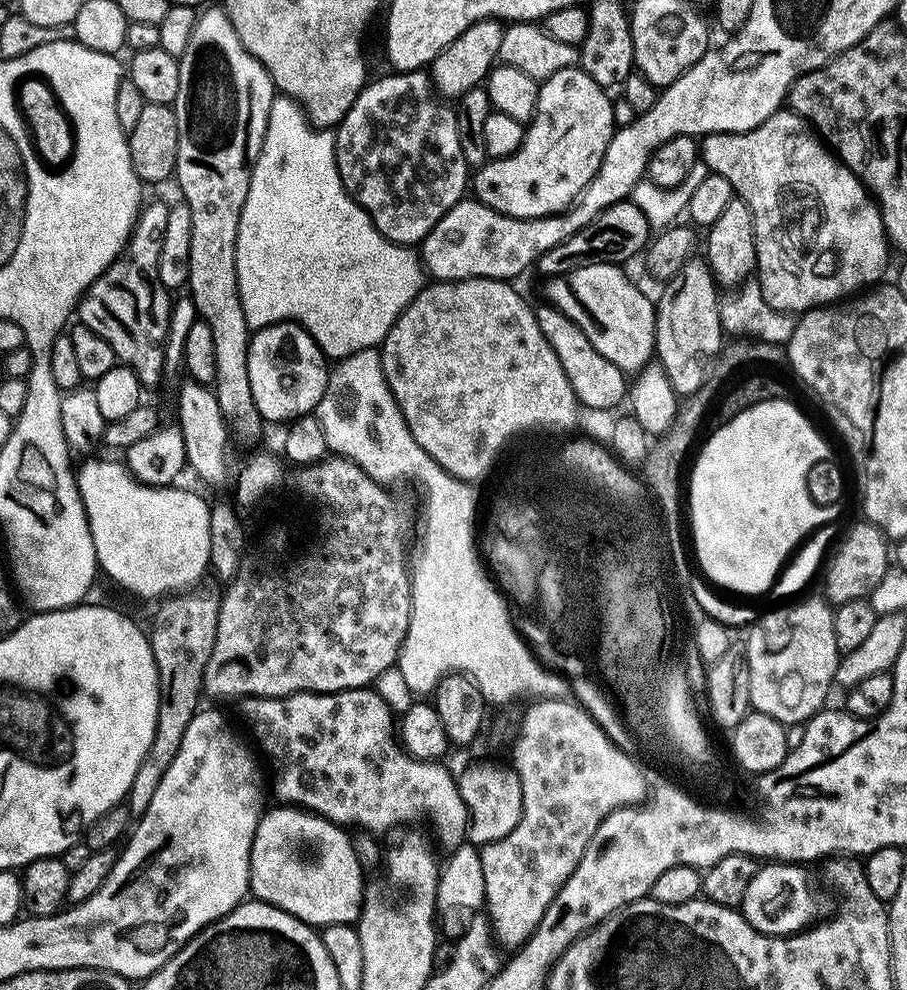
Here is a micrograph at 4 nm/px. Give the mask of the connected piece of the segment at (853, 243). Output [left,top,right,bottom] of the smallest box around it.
[702,112,890,314]

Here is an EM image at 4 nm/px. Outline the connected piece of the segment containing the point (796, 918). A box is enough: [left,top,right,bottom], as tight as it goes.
[739,862,817,936]

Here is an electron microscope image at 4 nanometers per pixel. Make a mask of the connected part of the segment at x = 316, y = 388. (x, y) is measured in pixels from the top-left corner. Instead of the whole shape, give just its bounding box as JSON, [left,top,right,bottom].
[248,322,329,422]

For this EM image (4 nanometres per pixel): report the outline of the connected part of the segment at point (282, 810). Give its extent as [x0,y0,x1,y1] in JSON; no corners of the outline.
[250,806,366,926]

